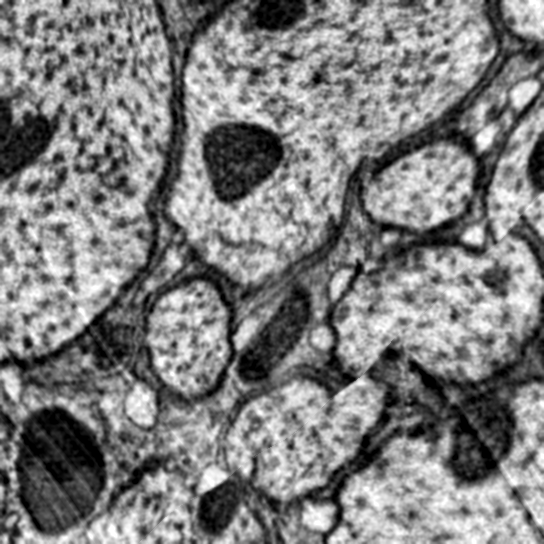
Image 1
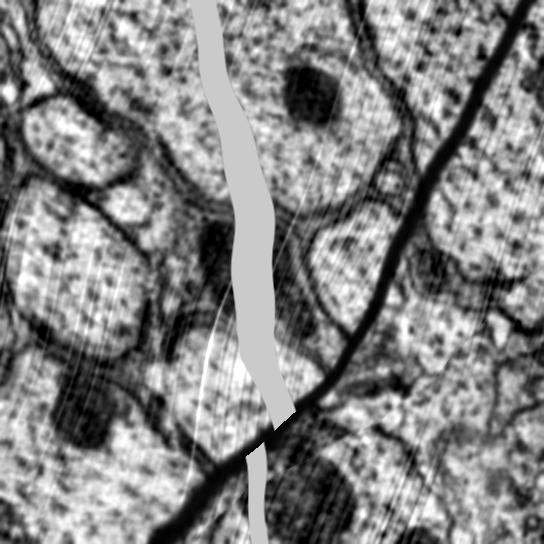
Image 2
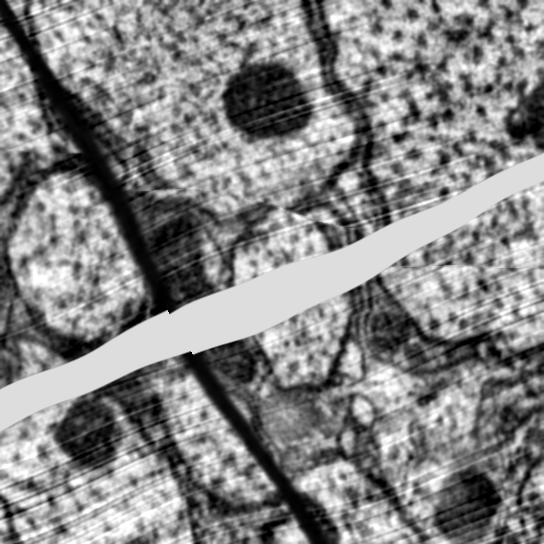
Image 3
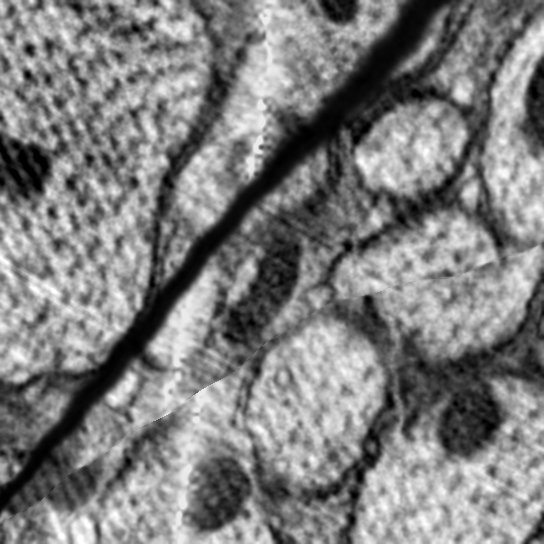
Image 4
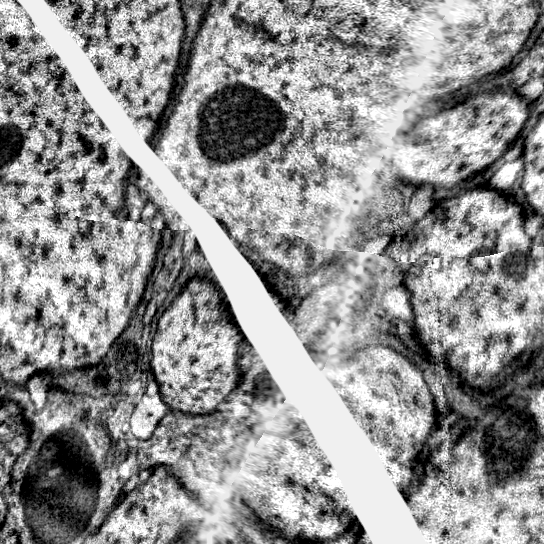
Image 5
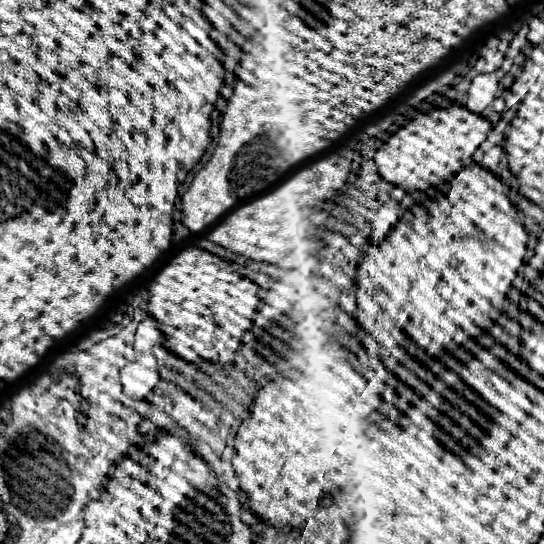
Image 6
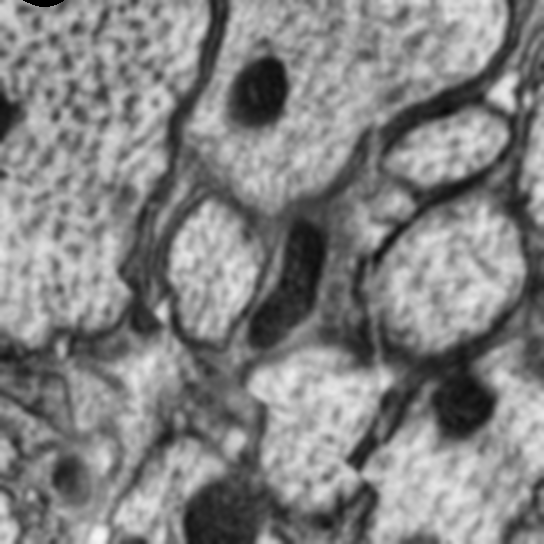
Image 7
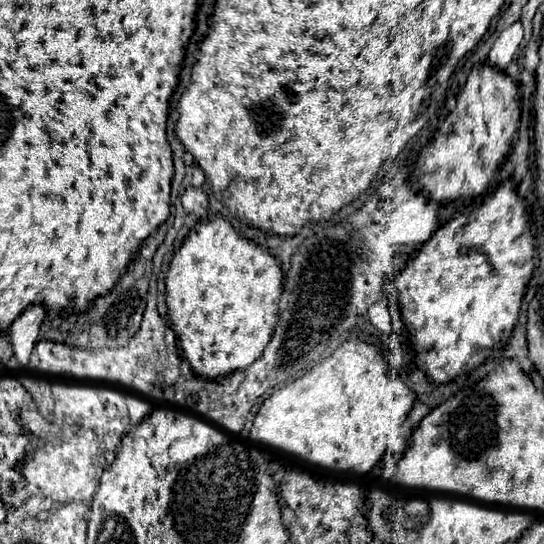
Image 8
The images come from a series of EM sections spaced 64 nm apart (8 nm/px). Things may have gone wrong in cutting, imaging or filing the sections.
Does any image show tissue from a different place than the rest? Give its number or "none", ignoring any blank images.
none

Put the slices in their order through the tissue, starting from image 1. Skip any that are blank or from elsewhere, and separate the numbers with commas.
1, 5, 4, 6, 3, 7, 2, 8

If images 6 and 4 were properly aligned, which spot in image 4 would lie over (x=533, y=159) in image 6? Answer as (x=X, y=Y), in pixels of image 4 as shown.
(x=513, y=191)

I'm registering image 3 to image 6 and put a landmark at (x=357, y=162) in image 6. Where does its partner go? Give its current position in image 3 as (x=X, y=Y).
(x=146, y=171)

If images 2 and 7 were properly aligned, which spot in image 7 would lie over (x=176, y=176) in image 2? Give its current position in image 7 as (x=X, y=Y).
(x=350, y=163)

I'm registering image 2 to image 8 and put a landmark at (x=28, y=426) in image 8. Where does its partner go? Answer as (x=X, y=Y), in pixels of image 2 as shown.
(x=513, y=453)

